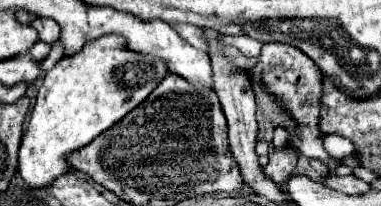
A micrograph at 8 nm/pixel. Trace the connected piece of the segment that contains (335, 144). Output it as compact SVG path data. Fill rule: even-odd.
M327 135L325 137L325 151L329 151L329 155L333 155L335 159L343 159L343 157L355 153L355 145L345 137Z

